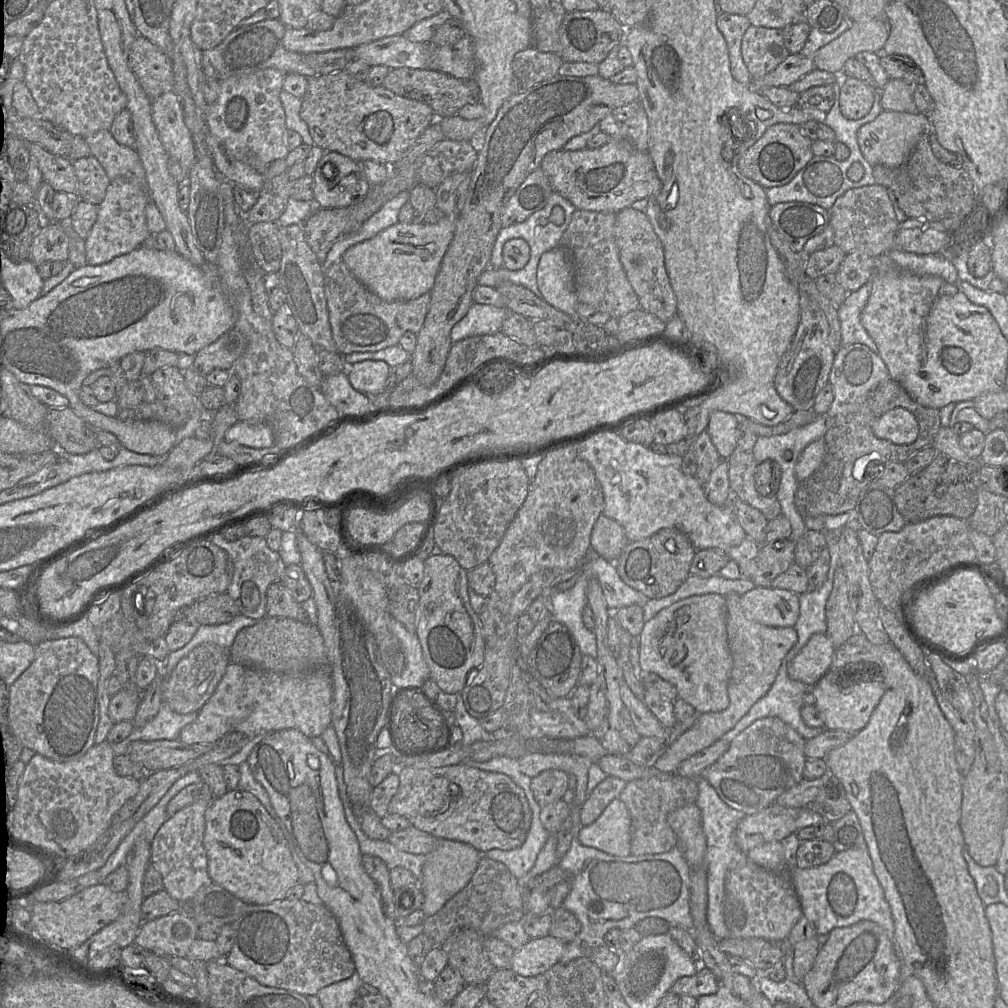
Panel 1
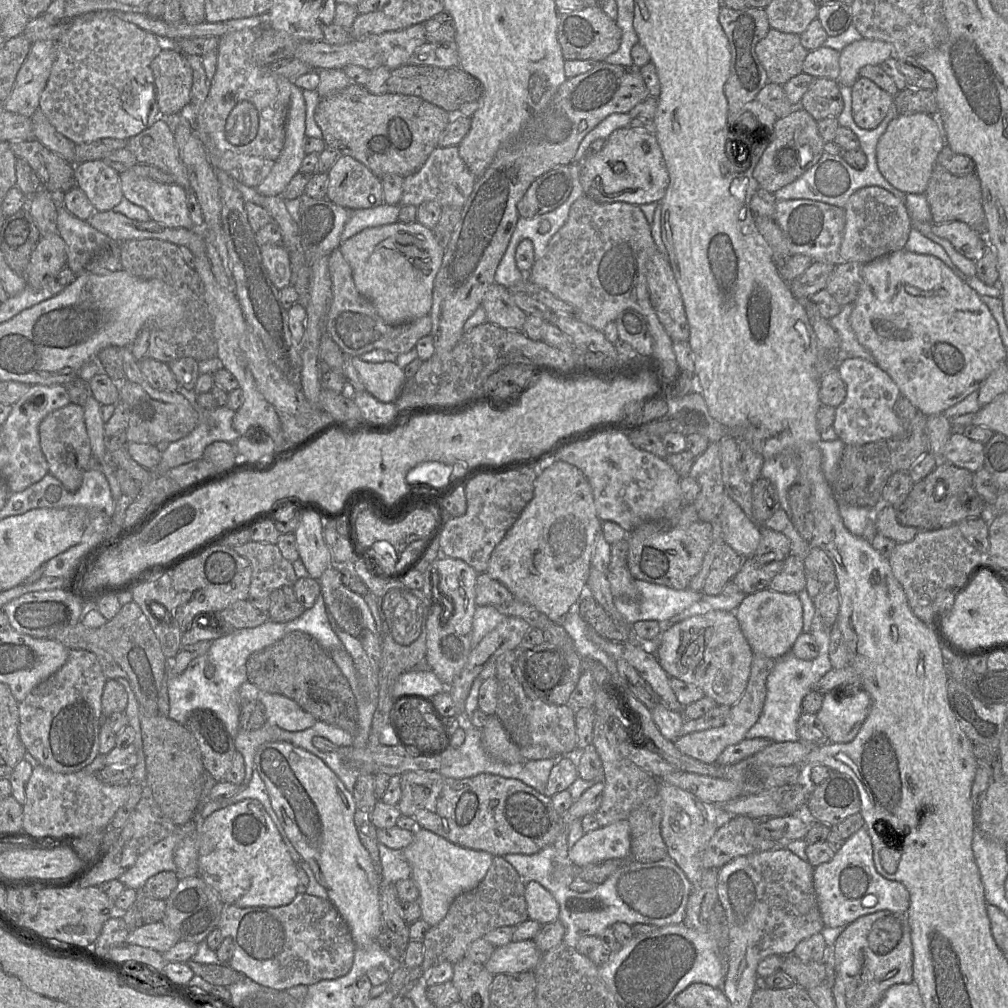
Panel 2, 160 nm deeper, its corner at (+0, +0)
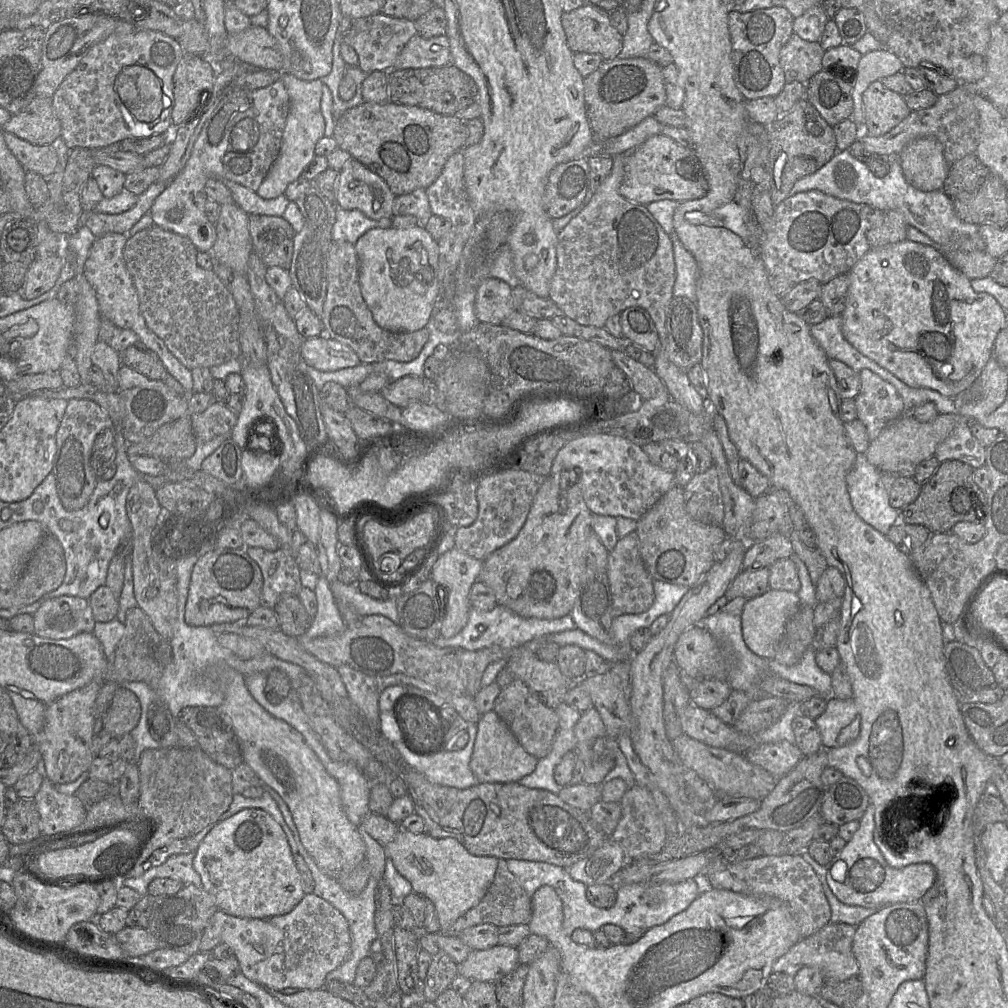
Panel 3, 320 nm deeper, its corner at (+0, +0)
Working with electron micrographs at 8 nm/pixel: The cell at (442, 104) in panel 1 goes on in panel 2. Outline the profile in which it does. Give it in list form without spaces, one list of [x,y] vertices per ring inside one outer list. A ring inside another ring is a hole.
[[[407,63],[391,70],[387,80],[387,91],[391,94],[420,97],[452,115],[457,115],[463,104],[481,100],[483,85],[476,77],[465,72],[461,67],[440,68]]]

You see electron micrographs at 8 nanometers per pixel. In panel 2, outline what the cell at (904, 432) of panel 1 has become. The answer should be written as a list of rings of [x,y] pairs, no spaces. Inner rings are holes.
[[[849,358],[839,363],[838,371],[846,385],[847,394],[843,403],[835,408],[833,429],[844,444],[863,445],[905,435],[905,426],[894,411],[894,405],[902,395],[884,370],[862,358]]]

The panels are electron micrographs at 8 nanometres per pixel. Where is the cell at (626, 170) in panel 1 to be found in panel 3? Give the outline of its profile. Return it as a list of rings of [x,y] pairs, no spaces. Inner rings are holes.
[[[658,134],[630,153],[619,193],[633,203],[648,205],[665,199],[678,202],[699,199],[707,194],[708,188],[703,166],[694,151]]]

